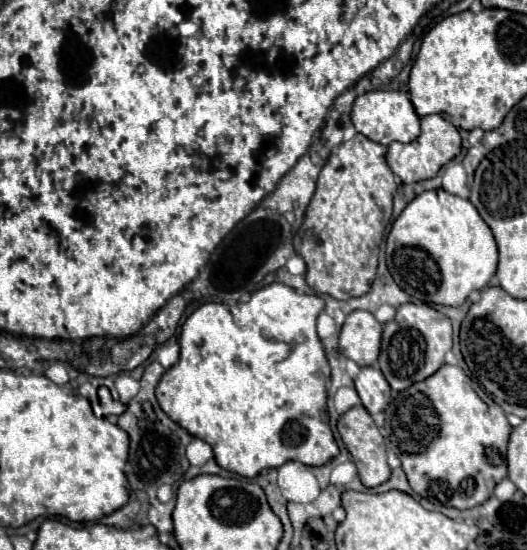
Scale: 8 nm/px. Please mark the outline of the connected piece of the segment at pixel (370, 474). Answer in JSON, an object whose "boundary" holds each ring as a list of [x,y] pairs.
{"boundary":[[[355,405],[347,413],[343,413],[339,417],[339,421],[337,421],[337,431],[339,431],[347,451],[353,455],[353,463],[359,469],[361,483],[367,485],[367,487],[377,487],[377,485],[385,483],[389,479],[389,475],[391,475],[391,469],[387,465],[387,451],[385,451],[383,435],[379,433],[379,427],[371,419],[371,415],[365,411],[365,407]]]}

